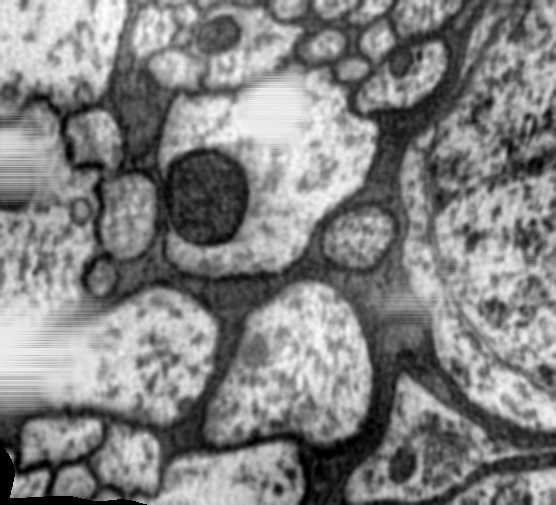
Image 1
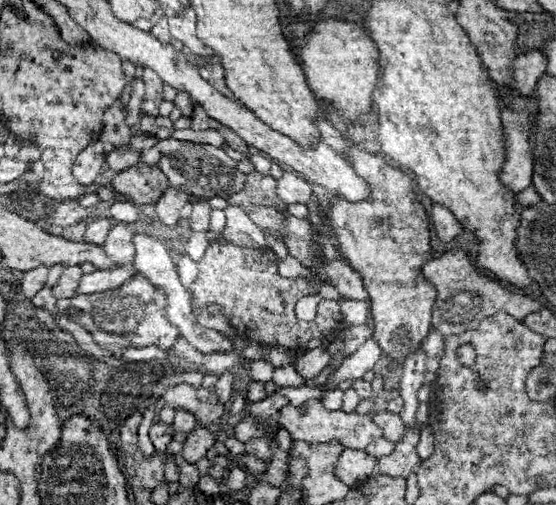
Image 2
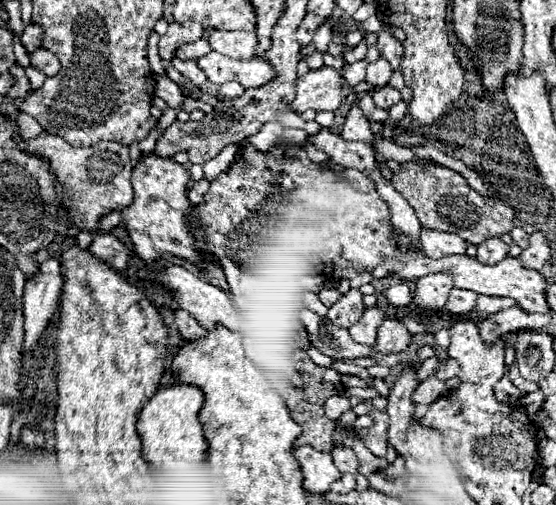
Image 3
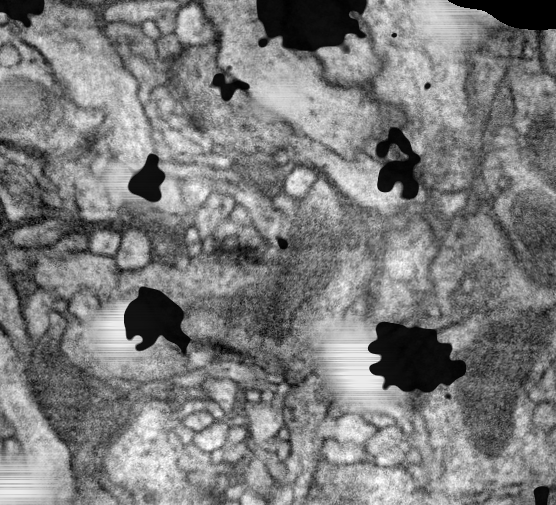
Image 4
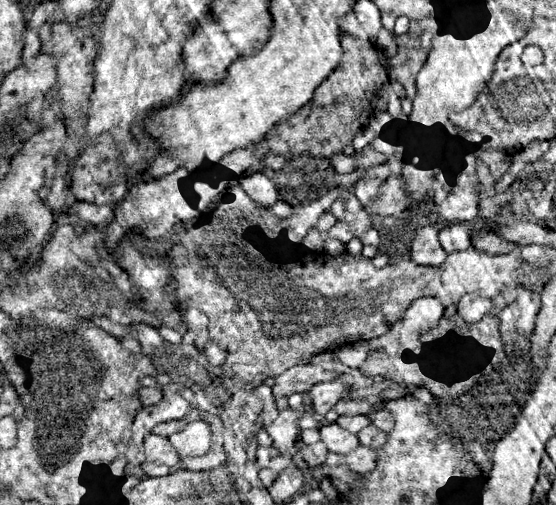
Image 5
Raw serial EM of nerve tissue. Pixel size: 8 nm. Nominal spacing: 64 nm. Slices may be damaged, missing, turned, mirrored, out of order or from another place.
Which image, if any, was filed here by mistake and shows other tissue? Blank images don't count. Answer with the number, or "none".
1

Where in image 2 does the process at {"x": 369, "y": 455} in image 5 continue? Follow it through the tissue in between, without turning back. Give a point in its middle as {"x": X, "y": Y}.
{"x": 189, "y": 478}

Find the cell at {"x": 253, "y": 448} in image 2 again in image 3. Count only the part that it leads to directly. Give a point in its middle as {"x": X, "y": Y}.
{"x": 310, "y": 53}

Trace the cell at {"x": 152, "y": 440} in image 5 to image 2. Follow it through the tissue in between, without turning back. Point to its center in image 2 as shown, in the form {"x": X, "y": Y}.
{"x": 382, "y": 447}

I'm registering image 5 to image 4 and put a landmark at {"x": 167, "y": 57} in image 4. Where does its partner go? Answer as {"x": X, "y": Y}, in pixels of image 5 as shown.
{"x": 388, "y": 52}

